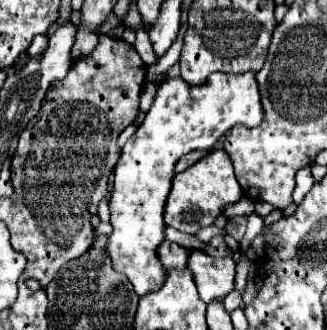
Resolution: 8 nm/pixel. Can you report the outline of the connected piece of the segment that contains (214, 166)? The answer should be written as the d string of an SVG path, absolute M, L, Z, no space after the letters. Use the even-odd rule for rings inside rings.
M223 150L211 152L211 156L205 156L203 160L199 160L199 164L193 164L191 168L175 176L175 184L165 206L165 224L181 232L195 234L201 228L211 226L215 218L225 210L225 206L239 202L241 196L243 190L239 188L239 182L233 174L231 158Z

